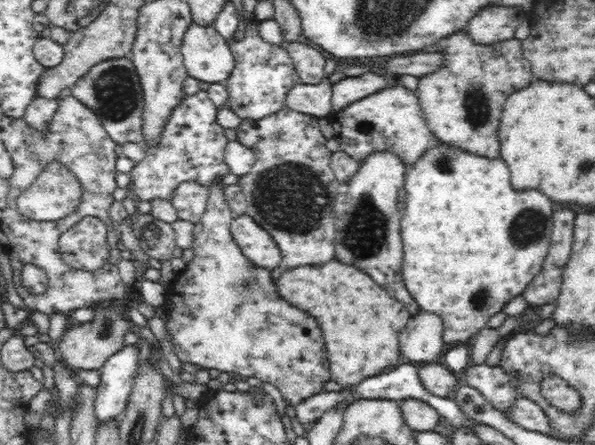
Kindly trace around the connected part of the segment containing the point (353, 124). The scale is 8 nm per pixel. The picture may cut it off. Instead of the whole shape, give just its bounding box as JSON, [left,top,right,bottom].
[326,86,438,170]

